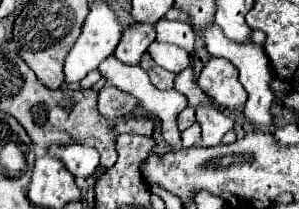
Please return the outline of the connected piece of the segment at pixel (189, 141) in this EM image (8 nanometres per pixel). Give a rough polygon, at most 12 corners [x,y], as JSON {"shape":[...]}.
{"shape":[[194,123],[182,131],[182,147],[196,147],[200,139],[200,125]]}

